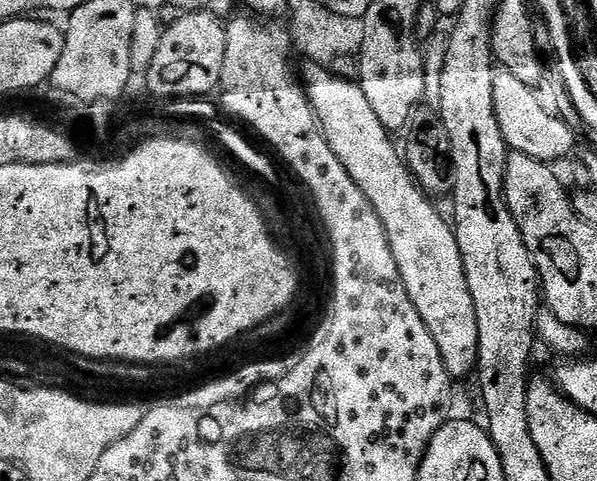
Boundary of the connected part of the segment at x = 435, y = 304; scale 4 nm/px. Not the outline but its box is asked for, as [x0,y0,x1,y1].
[302,61,478,381]

